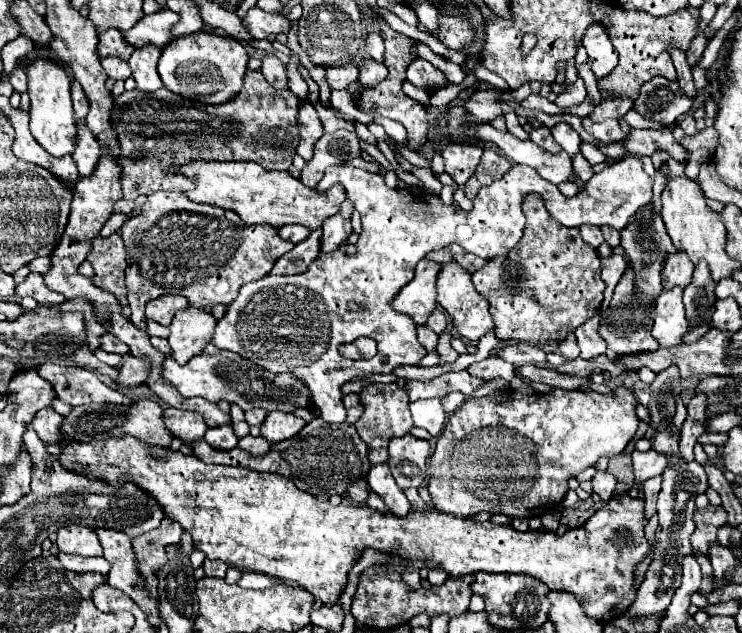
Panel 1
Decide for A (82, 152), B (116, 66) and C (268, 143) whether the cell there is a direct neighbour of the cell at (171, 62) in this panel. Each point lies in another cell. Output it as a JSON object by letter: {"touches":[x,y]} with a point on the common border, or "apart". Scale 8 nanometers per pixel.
{"A":"apart","B":"apart","C":{"touches":[208,103]}}

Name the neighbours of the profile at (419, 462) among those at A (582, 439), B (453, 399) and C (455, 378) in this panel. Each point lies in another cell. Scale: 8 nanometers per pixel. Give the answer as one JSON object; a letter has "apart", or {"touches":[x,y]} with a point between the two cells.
{"A":{"touches":[428,471]},"B":"apart","C":"apart"}

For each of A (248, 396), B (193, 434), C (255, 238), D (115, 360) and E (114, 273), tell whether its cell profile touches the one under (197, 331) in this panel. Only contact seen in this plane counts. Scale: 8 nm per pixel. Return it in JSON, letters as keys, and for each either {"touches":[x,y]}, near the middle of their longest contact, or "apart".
{"A":{"touches":[190,359]},"B":"apart","C":{"touches":[196,306]},"D":"apart","E":"apart"}

